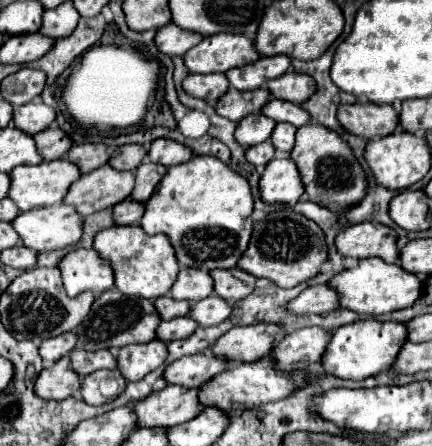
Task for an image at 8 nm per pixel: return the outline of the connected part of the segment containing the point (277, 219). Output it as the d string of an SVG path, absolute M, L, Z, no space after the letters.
M282 208L270 212L264 220L254 224L248 250L240 258L238 266L256 278L272 280L280 288L294 288L316 276L326 260L326 242L320 226L290 208Z

